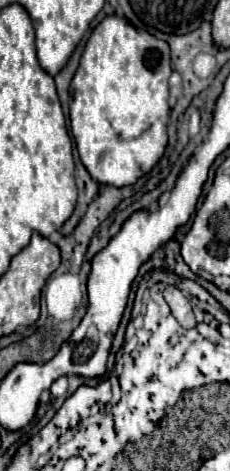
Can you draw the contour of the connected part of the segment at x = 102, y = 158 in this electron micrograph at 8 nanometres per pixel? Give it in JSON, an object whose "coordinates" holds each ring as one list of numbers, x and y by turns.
{"coordinates":[[107,16,93,32,83,50,79,70,71,82,71,132,79,158,91,178,99,184,123,188,135,184,143,174,151,172,167,148,169,124,169,76,171,56,167,42,145,30,135,30,125,18]]}

